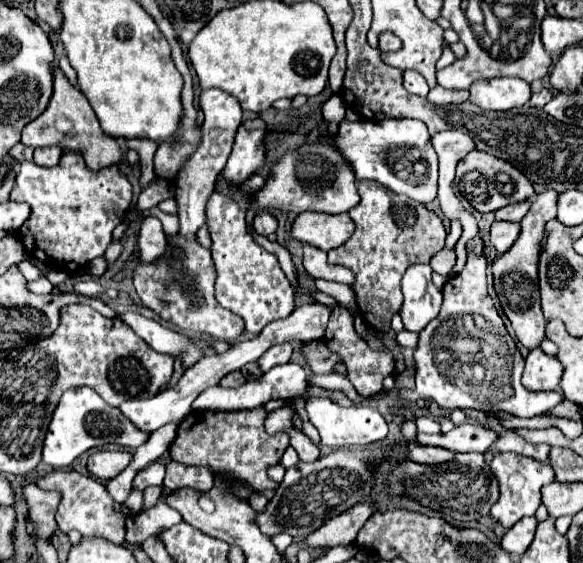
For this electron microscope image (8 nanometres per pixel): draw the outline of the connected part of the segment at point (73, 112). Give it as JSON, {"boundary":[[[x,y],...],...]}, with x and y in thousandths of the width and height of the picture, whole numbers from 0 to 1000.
{"boundary":[[[98,119],[91,126],[91,137],[94,137],[91,140],[94,151],[91,151],[91,172],[84,179],[84,190],[70,208],[53,215],[53,222],[39,229],[36,254],[53,265],[77,261],[77,258],[101,258],[108,265],[136,268],[146,279],[146,290],[156,304],[180,300],[184,293],[204,293],[211,286],[211,265],[194,243],[184,243],[184,236],[177,236],[170,211],[163,208],[163,197],[156,194],[146,169],[132,155],[125,155],[108,133],[108,126],[101,126]]]}

